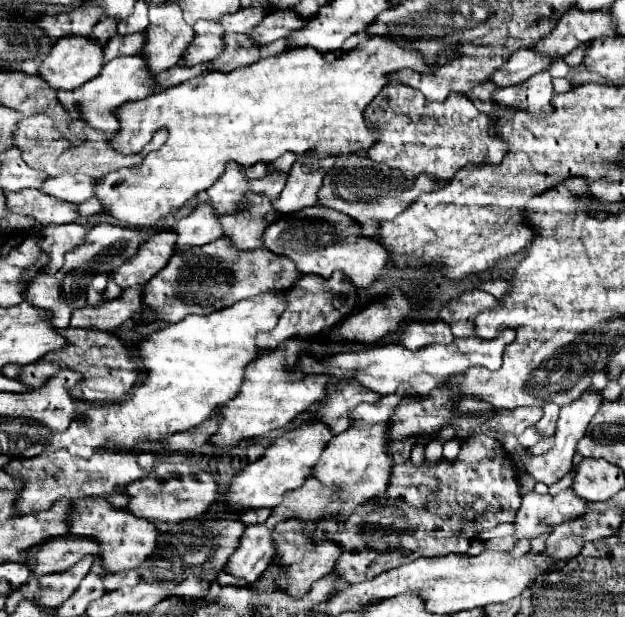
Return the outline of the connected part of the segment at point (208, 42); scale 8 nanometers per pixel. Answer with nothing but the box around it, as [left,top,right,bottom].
[181,20,223,66]

